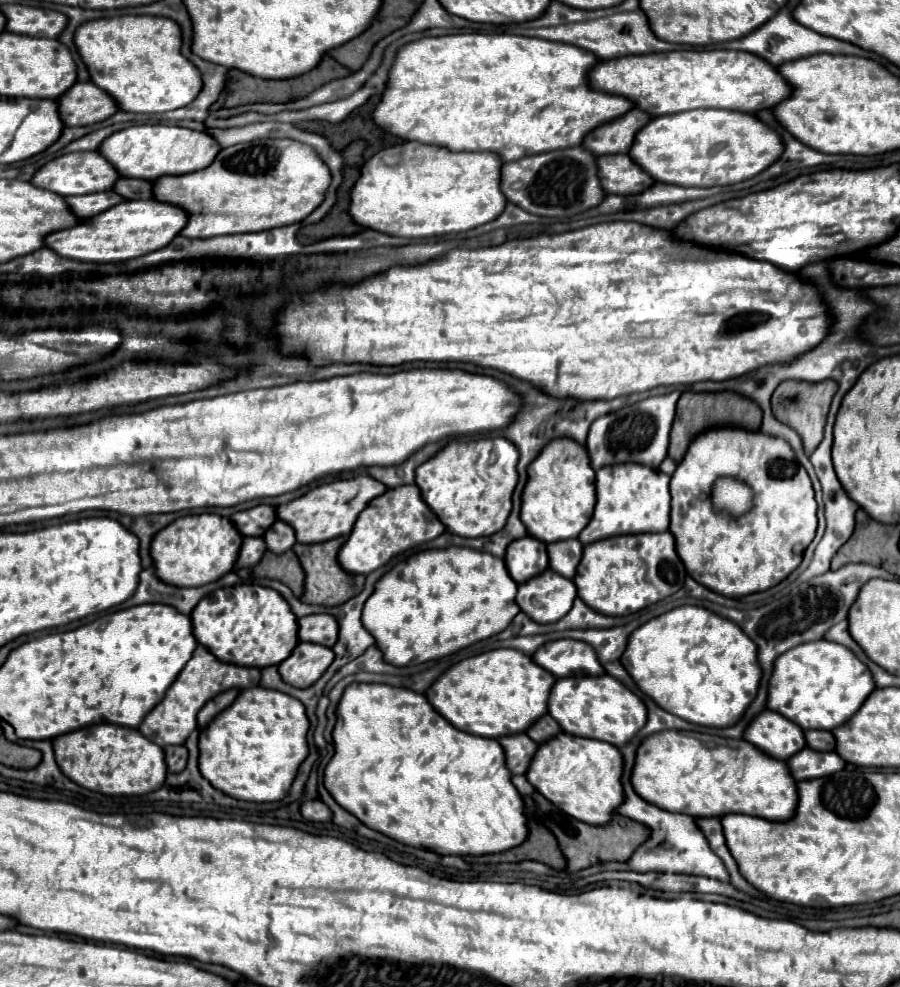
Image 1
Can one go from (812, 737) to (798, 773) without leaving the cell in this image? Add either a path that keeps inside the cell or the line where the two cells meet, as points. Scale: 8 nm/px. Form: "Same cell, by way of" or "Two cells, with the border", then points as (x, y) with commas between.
Two cells, with the border (807, 746), (811, 747), (812, 749), (815, 749), (816, 751), (821, 752), (830, 752), (835, 750)

